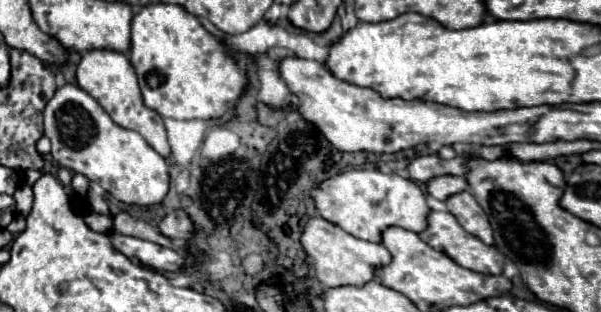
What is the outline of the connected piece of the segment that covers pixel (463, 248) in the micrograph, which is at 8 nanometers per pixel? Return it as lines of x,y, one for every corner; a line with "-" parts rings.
431,212
427,220
429,220
429,226
427,226
427,230
423,230
419,234
419,238
423,242
427,242
431,248
435,248
439,252
445,252
459,266
475,270
475,272
481,272
481,274
501,274
503,272
505,256
495,246
487,246
485,242
477,240
477,236
465,232
451,212

